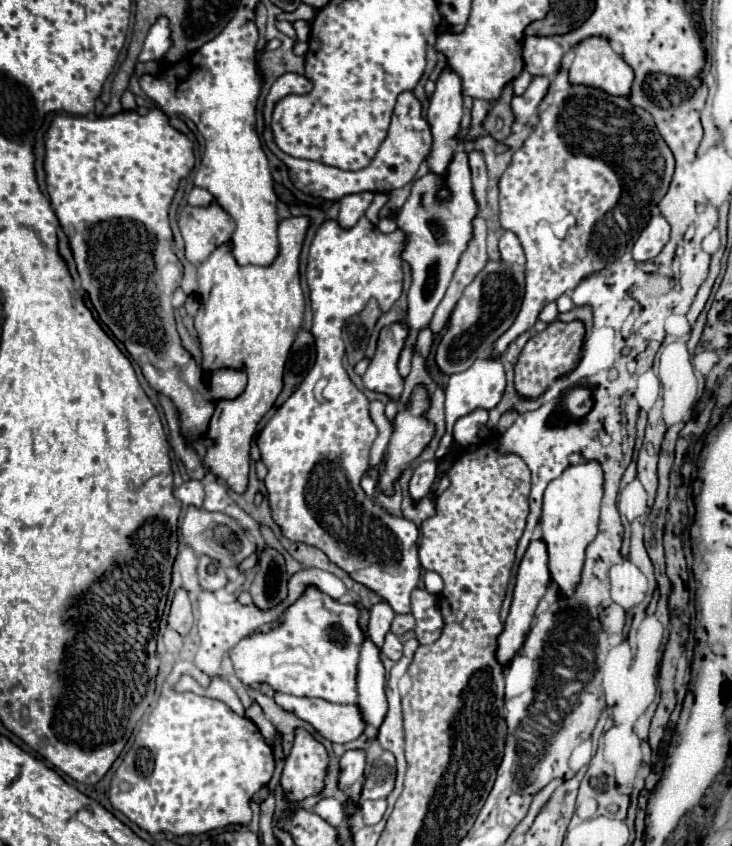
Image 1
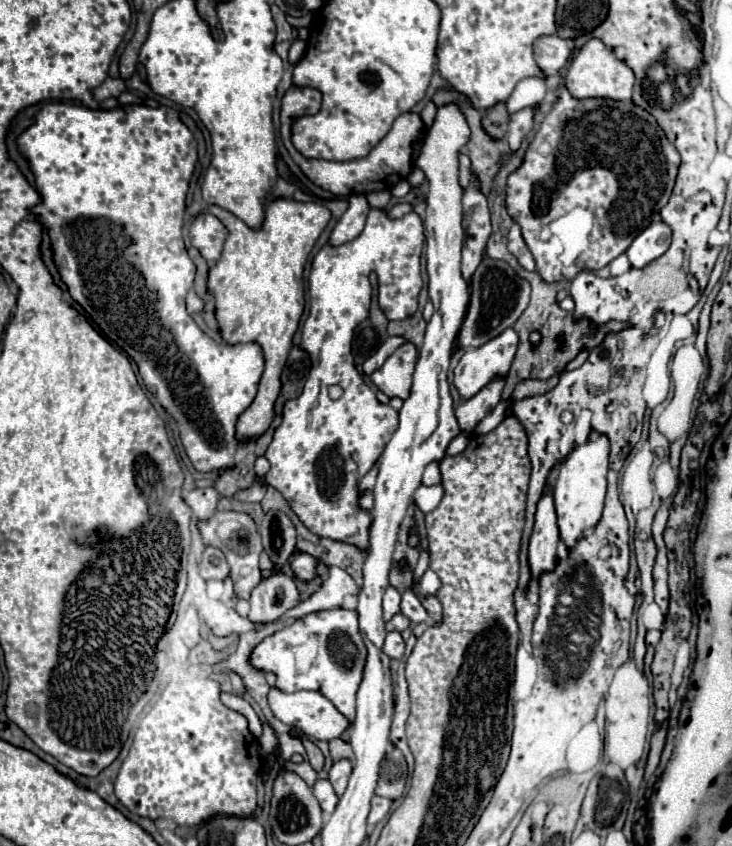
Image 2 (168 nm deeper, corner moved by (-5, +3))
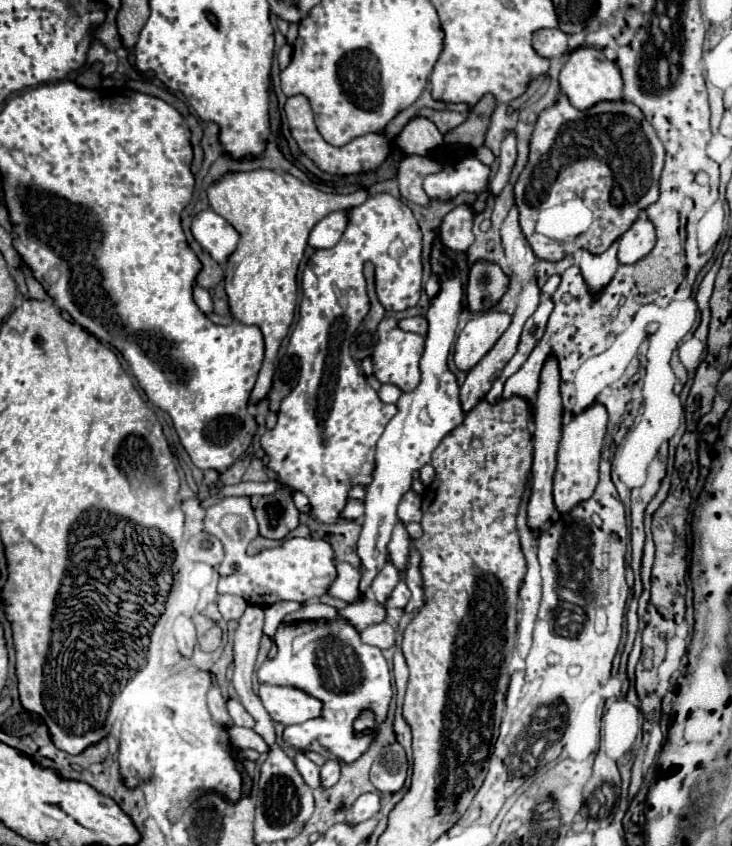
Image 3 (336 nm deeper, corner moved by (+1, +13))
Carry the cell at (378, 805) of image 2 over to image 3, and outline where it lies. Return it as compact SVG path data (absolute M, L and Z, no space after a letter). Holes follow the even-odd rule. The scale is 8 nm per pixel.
M364 793L352 805L352 823L362 823L380 811L378 793Z

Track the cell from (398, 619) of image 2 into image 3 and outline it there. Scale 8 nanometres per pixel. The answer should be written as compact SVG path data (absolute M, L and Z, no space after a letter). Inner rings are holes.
M362 599L360 603L350 603L344 609L338 609L338 615L342 619L346 619L356 631L362 631L374 623L380 623L386 617L384 607L380 603L368 601L368 599Z

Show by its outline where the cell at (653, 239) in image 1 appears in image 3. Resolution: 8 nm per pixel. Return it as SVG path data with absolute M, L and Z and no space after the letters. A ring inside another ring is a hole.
M638 219L632 223L632 227L618 239L618 263L632 265L644 255L652 251L656 243L654 227L648 219Z

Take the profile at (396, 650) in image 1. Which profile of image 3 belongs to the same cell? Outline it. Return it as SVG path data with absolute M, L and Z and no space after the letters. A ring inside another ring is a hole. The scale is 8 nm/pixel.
M386 621L376 623L376 625L368 627L368 629L364 629L362 635L360 635L360 639L362 639L364 643L376 645L376 647L380 647L380 649L394 647L394 637L396 637L396 633L394 633L394 629L392 629Z

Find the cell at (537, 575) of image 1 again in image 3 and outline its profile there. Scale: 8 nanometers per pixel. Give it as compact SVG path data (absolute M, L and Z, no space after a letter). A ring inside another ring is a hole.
M548 355L544 361L542 373L540 373L540 387L536 393L536 399L532 403L534 409L534 463L532 463L532 497L528 505L528 525L532 529L540 529L554 511L552 501L552 477L556 469L556 453L558 453L558 441L562 431L562 399L560 399L560 369L558 359L554 355Z

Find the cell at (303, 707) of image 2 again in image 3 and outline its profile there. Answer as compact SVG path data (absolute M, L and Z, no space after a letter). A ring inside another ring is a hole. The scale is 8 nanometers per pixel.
M260 685L258 697L272 721L282 725L304 723L322 711L322 703L318 699L312 699L310 695L304 695L304 691L296 691L292 687Z

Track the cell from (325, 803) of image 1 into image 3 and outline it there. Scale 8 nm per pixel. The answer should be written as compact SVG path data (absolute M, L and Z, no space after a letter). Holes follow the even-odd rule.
M302 751L296 753L294 765L296 765L296 769L300 771L300 775L304 777L304 781L306 781L308 787L312 787L312 789L320 787L320 769L318 769Z

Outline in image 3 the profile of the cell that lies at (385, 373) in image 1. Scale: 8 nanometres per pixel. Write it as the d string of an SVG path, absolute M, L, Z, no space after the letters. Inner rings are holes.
M386 317L378 325L378 345L372 353L374 361L374 377L380 383L392 383L398 385L402 391L412 391L420 383L420 357L424 353L424 337L418 333L402 331L398 327L398 319Z

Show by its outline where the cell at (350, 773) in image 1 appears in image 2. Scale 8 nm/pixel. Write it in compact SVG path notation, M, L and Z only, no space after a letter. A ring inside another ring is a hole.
M340 759L340 761L336 761L336 763L332 765L332 769L330 769L330 773L328 773L328 779L330 779L334 791L338 793L338 797L346 791L350 773L352 773L352 761L348 761L348 759Z

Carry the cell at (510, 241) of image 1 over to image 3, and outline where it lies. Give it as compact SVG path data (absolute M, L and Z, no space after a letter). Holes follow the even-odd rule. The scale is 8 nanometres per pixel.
M512 207L502 223L502 247L506 251L506 261L514 273L524 273L538 261L520 229L518 207Z

